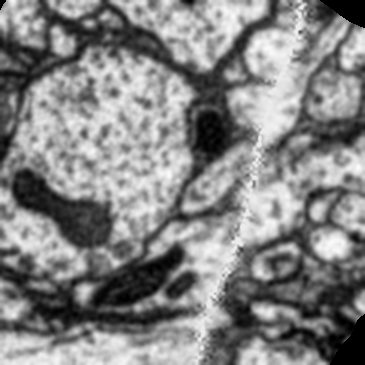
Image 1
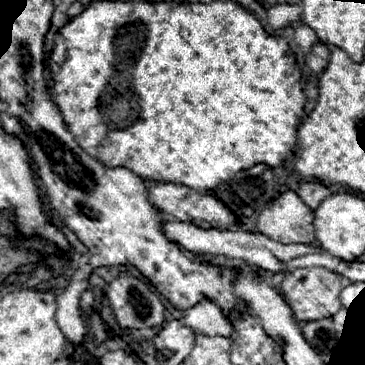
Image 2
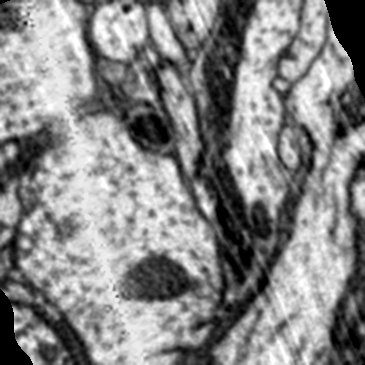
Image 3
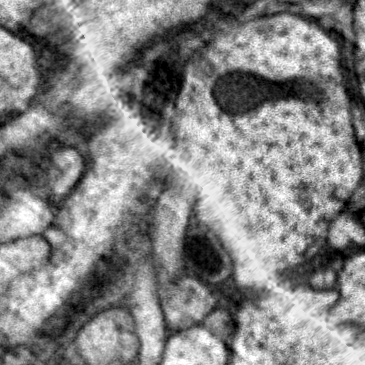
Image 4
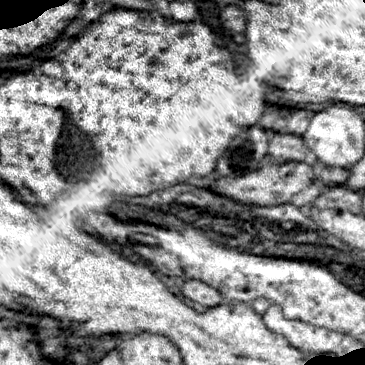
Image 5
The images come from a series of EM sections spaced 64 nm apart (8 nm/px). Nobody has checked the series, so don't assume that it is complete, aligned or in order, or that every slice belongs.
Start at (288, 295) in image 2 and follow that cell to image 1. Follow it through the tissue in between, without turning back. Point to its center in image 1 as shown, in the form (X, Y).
(334, 94)

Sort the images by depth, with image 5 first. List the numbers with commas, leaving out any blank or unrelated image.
5, 3, 4, 1, 2

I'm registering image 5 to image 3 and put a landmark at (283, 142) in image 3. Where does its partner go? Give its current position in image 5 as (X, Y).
(207, 292)

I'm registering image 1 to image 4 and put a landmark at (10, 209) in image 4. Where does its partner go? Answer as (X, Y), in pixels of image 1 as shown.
(339, 262)

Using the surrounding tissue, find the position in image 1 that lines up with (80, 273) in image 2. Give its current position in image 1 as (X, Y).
(231, 304)

